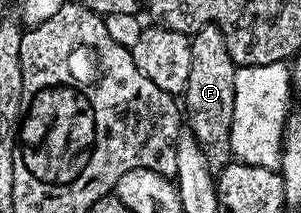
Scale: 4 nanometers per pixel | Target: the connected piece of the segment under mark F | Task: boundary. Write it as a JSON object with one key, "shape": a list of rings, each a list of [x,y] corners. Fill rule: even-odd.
{"shape":[[[215,25],[199,28],[191,36],[191,76],[183,95],[183,110],[187,115],[187,129],[195,136],[209,169],[220,172],[234,161],[231,148],[231,124],[235,116],[235,76],[237,65],[227,52],[227,40]]]}

